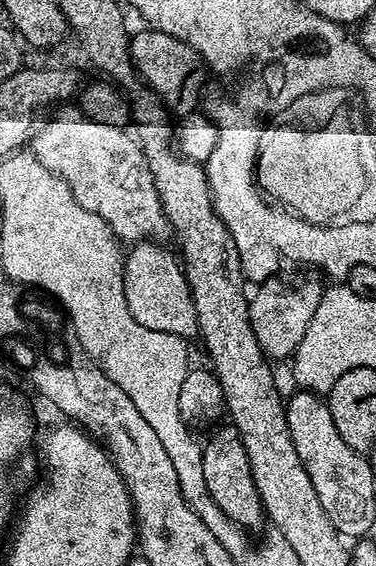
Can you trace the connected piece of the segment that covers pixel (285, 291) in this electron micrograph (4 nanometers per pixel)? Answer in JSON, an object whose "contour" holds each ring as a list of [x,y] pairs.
{"contour":[[[281,278],[263,281],[260,288],[251,297],[248,306],[248,317],[252,323],[254,334],[265,355],[287,359],[295,352],[298,343],[302,342],[302,334],[306,334],[306,326],[310,326],[310,318],[314,318],[314,310],[318,310],[318,302],[322,298],[325,285],[316,280],[304,280],[301,284],[287,284]]]}

